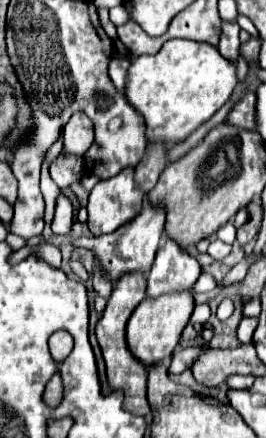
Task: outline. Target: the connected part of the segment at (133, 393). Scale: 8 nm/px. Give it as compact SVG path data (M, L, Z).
M126 274L116 282L112 296L108 298L106 310L102 318L98 320L96 326L96 338L102 348L102 356L106 362L106 374L108 374L108 384L112 390L122 390L124 392L124 408L136 416L146 416L150 414L150 406L146 400L146 368L134 356L126 350L126 322L134 308L144 300L144 282L146 274Z

